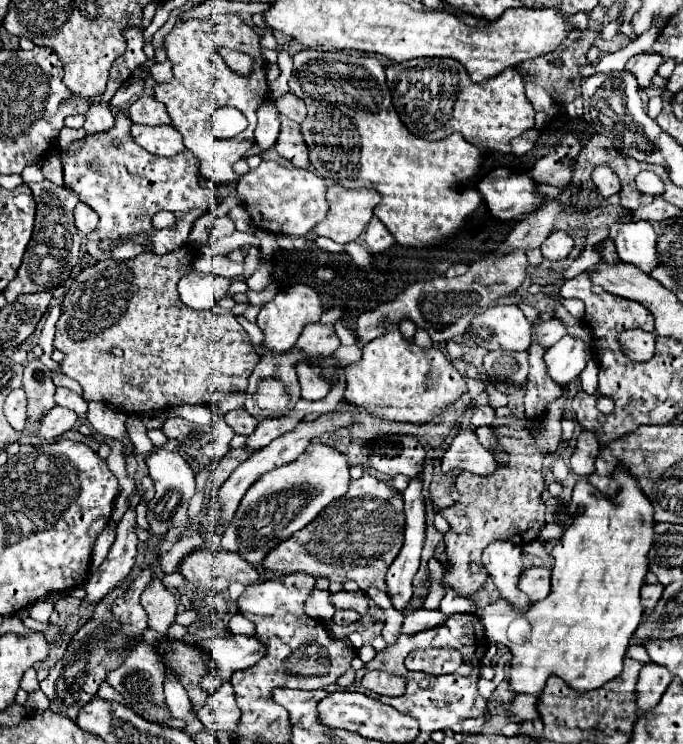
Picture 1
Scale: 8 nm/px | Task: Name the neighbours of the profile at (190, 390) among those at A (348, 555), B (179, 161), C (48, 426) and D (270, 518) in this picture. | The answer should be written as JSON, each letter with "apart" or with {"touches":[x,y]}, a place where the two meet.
{"A":"apart","B":{"touches":[131,258]},"C":"apart","D":"apart"}

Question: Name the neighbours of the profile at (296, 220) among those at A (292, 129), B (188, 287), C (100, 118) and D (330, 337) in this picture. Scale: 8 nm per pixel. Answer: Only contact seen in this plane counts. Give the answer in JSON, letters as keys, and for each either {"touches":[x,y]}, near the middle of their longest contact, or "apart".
{"A":{"touches":[302,168]},"B":"apart","C":"apart","D":"apart"}

